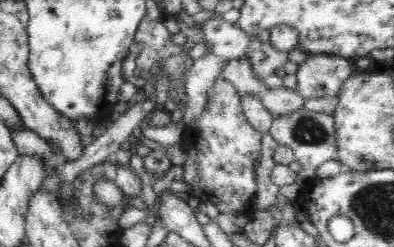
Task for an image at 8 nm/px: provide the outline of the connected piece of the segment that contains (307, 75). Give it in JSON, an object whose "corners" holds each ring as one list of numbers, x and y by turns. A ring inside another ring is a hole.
{"corners":[[310,55,296,71,296,89,305,99,336,96,342,85,354,74,351,59,334,55]]}

